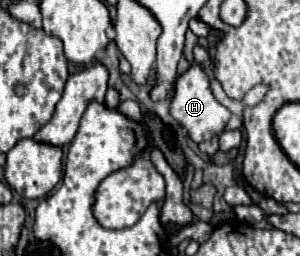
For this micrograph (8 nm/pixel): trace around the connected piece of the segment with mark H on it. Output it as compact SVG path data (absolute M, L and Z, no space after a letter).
M195 46L193 48L193 64L189 66L189 70L177 78L177 86L175 86L175 96L171 102L171 116L189 132L193 142L205 142L211 140L215 134L221 134L225 124L231 118L231 112L219 104L215 100L215 96L211 94L209 88L209 78L213 76L213 60L209 60L209 54L203 46Z

